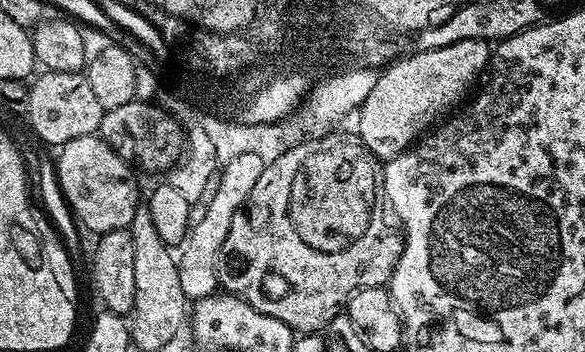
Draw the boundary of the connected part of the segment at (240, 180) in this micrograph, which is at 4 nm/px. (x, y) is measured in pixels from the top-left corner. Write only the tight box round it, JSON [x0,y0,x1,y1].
[177,151,267,300]

